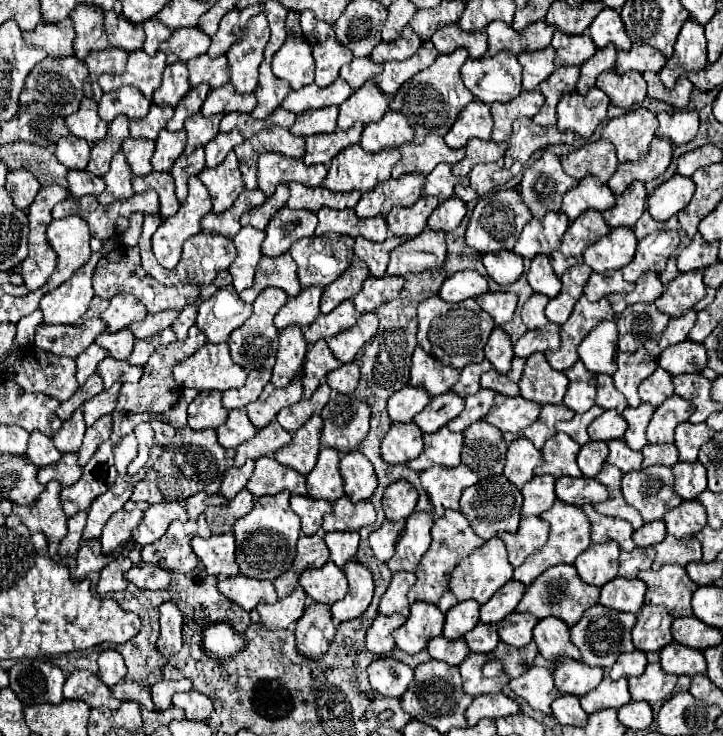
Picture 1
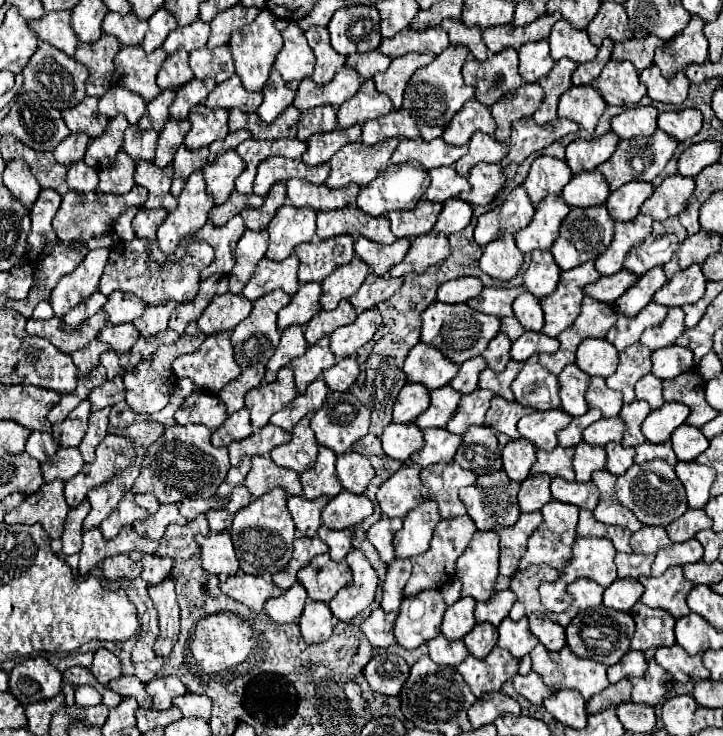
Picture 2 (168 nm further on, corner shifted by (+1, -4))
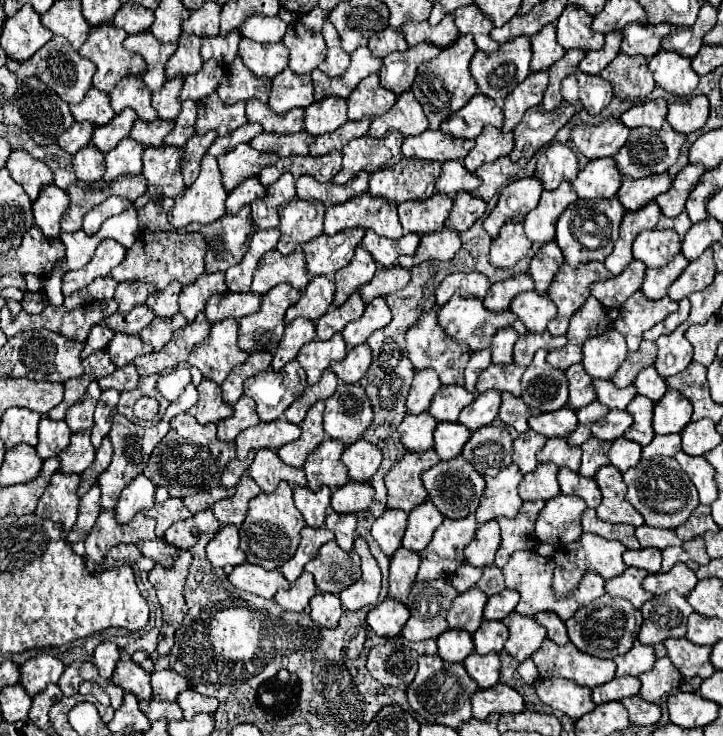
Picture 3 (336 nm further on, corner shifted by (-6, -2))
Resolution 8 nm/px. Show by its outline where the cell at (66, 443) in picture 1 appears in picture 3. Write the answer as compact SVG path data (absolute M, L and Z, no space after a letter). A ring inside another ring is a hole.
M91 383L87 389L87 395L79 403L75 403L75 407L71 407L67 411L65 421L71 427L71 431L81 431L81 429L93 427L93 413L95 413L99 395L101 395L99 383Z

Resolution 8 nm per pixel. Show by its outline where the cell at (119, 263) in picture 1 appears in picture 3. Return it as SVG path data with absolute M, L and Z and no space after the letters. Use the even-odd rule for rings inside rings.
M167 231L167 233L143 233L137 237L135 245L127 251L123 263L119 263L111 275L115 281L145 281L155 285L157 289L165 289L171 281L179 281L181 285L193 283L201 273L205 273L205 239L201 233L183 233Z

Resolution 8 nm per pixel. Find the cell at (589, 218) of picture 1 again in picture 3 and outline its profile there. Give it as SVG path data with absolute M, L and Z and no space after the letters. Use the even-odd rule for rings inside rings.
M617 197L611 199L577 199L573 201L563 215L559 215L557 221L557 243L565 255L565 261L569 265L579 265L587 261L605 261L605 257L613 251L613 245L619 237L619 223L623 219L625 211ZM595 215L603 215L607 219L607 225L599 225L595 221Z

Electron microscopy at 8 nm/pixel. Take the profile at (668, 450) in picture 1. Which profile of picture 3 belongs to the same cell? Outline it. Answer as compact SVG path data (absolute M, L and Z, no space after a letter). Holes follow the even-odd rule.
M655 435L655 439L643 447L643 457L675 457L675 453L681 449L681 435Z

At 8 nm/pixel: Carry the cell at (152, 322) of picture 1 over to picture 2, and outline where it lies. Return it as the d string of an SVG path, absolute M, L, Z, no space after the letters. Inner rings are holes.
M168 301L166 305L160 307L146 307L144 315L134 321L134 327L140 331L142 337L154 337L156 333L166 331L170 315L176 305L178 305L176 301Z

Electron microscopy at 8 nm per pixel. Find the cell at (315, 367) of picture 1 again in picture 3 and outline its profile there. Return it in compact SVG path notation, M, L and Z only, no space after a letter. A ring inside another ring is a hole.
M335 333L329 341L313 339L311 343L299 349L297 361L307 373L307 383L315 385L321 379L321 373L331 365L331 361L339 361L347 355L347 345L341 333Z

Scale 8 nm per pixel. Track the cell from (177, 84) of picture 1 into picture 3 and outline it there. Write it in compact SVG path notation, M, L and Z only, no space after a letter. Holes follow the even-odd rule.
M181 33L179 37L179 47L177 51L171 55L171 59L167 61L167 77L175 77L175 75L189 75L189 73L197 73L201 69L201 39L197 35L187 35Z

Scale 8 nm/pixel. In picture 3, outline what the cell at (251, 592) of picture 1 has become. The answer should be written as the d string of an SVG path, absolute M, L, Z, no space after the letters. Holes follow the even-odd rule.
M243 563L243 565L237 565L231 575L229 575L229 581L243 589L243 591L249 591L249 593L255 593L263 599L273 599L273 595L279 591L279 589L289 589L289 581L283 577L283 573L279 569L273 569L273 571L265 571L263 567L259 565L249 565L249 563Z

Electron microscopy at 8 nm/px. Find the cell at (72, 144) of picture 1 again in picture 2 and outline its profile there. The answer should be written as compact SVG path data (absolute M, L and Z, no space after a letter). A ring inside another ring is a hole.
M70 133L60 145L56 145L56 149L54 149L56 161L66 167L76 161L82 161L88 141L90 141L90 137L86 137L86 133Z

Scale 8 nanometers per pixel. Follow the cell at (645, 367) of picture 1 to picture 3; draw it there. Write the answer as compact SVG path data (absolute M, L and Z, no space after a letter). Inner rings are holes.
M643 341L641 347L639 347L639 351L627 355L627 359L619 367L619 373L615 373L615 377L611 377L611 381L617 387L631 385L641 369L645 369L645 367L649 367L649 365L655 363L655 357L657 357L655 343L653 341Z

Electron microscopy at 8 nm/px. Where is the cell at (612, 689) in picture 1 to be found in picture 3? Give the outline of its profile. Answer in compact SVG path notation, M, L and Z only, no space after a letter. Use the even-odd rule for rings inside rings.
M615 677L613 681L593 689L593 701L597 705L607 703L607 701L621 701L625 697L637 695L639 687L641 687L641 683L637 677Z

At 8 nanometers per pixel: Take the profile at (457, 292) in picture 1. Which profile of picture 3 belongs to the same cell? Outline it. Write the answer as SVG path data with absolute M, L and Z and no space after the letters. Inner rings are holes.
M453 273L439 283L439 287L435 289L435 299L439 307L443 307L455 293L465 295L465 297L483 299L489 287L491 283L483 273Z

